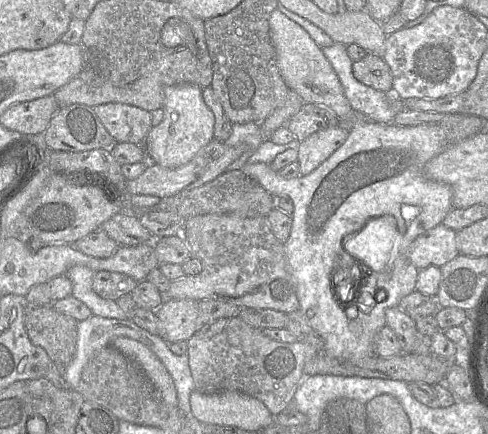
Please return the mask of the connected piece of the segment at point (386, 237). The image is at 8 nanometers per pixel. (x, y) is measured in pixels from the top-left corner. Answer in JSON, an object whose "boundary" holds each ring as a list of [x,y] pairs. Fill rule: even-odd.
{"boundary":[[[381,216],[369,221],[361,230],[343,241],[344,249],[358,259],[357,263],[374,272],[381,272],[391,258],[397,237],[395,219]]]}

